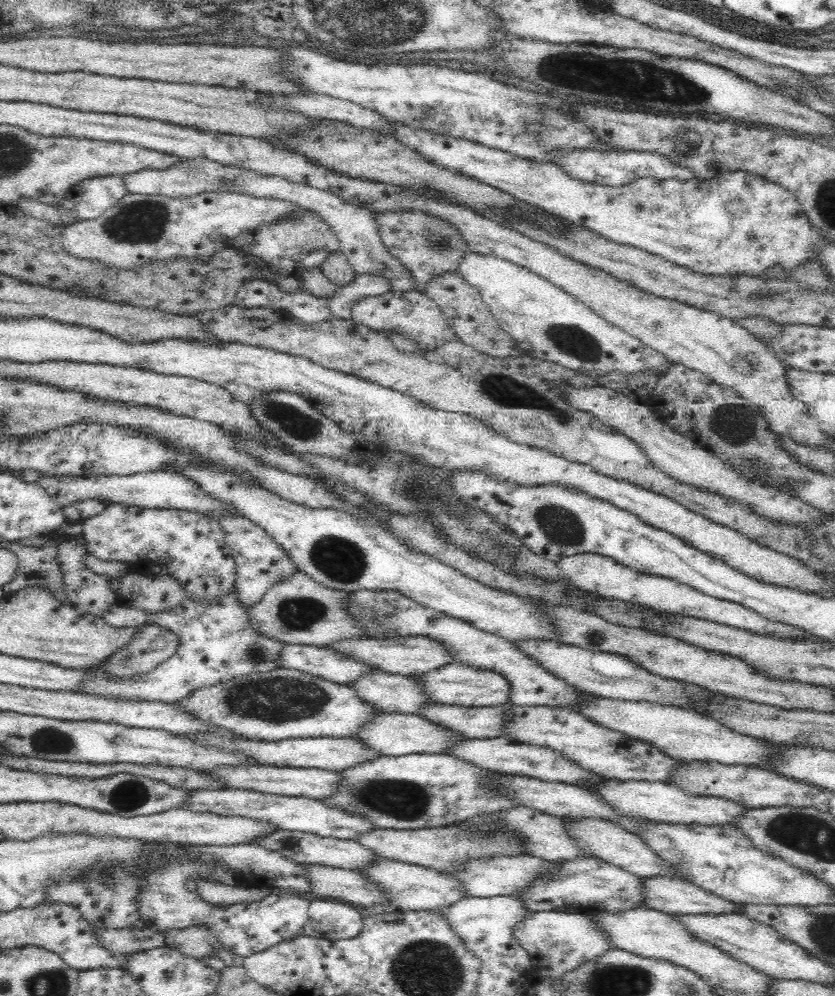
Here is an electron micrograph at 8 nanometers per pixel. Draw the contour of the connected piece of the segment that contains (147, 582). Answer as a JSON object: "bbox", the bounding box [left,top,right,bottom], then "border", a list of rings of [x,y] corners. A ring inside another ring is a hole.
{"bbox":[114,573,187,612],"border":[[[132,573],[114,582],[117,593],[116,604],[137,608],[142,612],[160,612],[174,608],[184,596],[187,596],[184,585],[173,576],[144,576]]]}

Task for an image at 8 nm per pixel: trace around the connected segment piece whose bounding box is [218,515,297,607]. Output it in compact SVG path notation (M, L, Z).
M230 515L220 517L218 521L224 529L225 541L232 550L235 563L235 588L243 606L251 607L258 604L268 588L297 571L288 554L261 526L246 517L230 517Z

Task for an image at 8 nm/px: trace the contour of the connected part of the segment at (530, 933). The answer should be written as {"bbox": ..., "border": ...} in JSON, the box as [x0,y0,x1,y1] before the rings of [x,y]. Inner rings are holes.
{"bbox":[516,912,614,979],"border":[[[536,912],[528,916],[516,928],[516,941],[528,951],[532,959],[552,959],[538,960],[538,972],[545,979],[563,977],[564,974],[580,968],[584,962],[592,962],[614,949],[612,937],[608,937],[604,929],[598,928],[594,917],[568,912]]]}

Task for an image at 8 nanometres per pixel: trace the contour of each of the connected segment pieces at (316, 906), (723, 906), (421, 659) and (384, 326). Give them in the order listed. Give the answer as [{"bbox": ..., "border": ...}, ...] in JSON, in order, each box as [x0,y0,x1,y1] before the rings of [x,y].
[{"bbox":[304,899,365,941],"border":[[[316,899],[309,905],[309,920],[304,934],[327,941],[348,940],[359,936],[365,923],[355,906],[338,900]]]},{"bbox":[643,877,744,916],"border":[[[656,877],[643,879],[644,905],[647,909],[667,913],[672,916],[722,916],[722,914],[739,914],[744,916],[744,906],[736,905],[709,892],[706,888],[700,888],[690,881],[682,879],[668,879]]]},{"bbox":[330,636,455,677],"border":[[[427,636],[373,639],[362,637],[361,639],[335,642],[330,647],[340,654],[355,656],[356,660],[363,660],[378,671],[408,677],[420,676],[455,662],[451,655],[451,648],[447,648],[446,644],[442,644],[439,640],[432,640]]]},{"bbox":[351,290,456,349],"border":[[[390,290],[382,296],[364,297],[353,304],[351,319],[373,331],[399,332],[410,340],[419,342],[425,348],[435,349],[456,339],[455,332],[446,323],[436,303],[429,296],[414,290],[406,290],[406,292]]]}]

